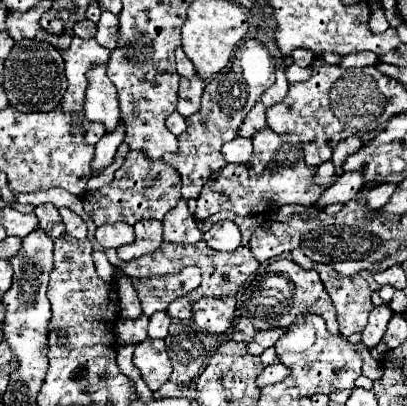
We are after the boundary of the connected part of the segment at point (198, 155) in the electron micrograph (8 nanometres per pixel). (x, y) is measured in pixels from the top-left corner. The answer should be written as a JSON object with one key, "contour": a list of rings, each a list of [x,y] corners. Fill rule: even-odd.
{"contour":[[[257,39],[243,41],[235,49],[231,67],[211,77],[201,99],[201,111],[187,117],[187,131],[179,135],[179,153],[163,155],[163,161],[171,163],[181,175],[181,193],[185,201],[197,199],[203,183],[211,177],[211,173],[219,171],[219,167],[225,165],[225,159],[221,155],[223,143],[237,137],[239,125],[243,123],[255,101],[259,101],[261,93],[271,87],[271,83],[275,83],[275,59],[271,57],[269,49]]]}

